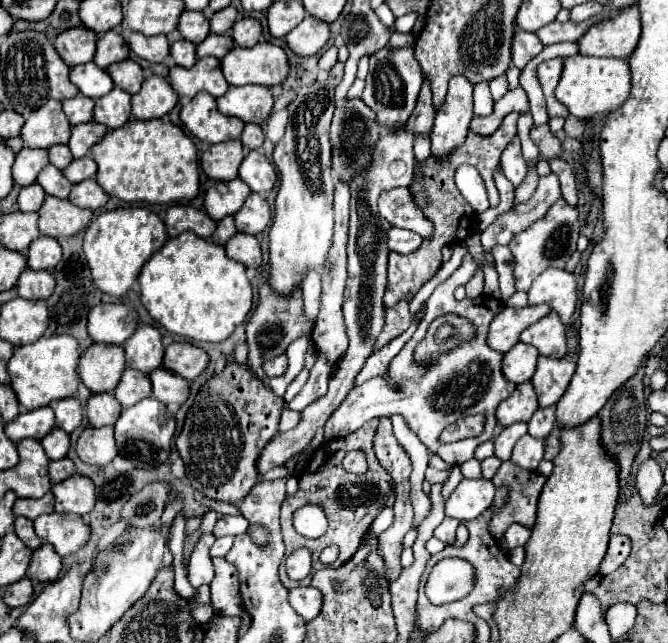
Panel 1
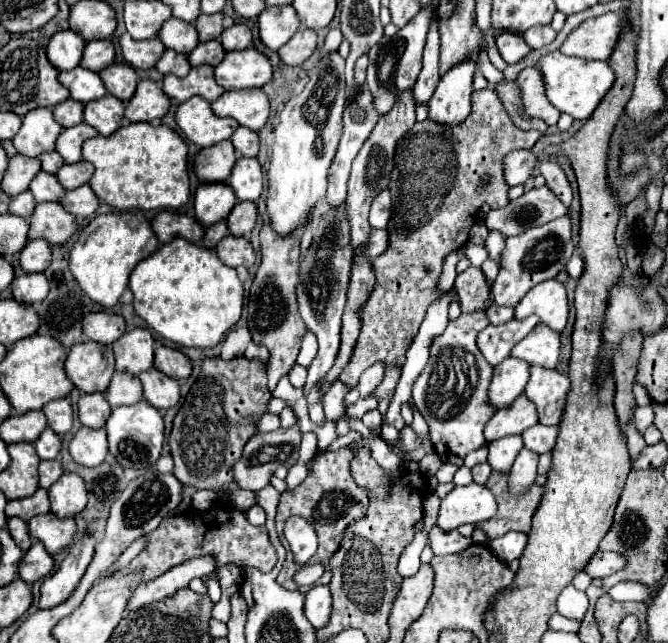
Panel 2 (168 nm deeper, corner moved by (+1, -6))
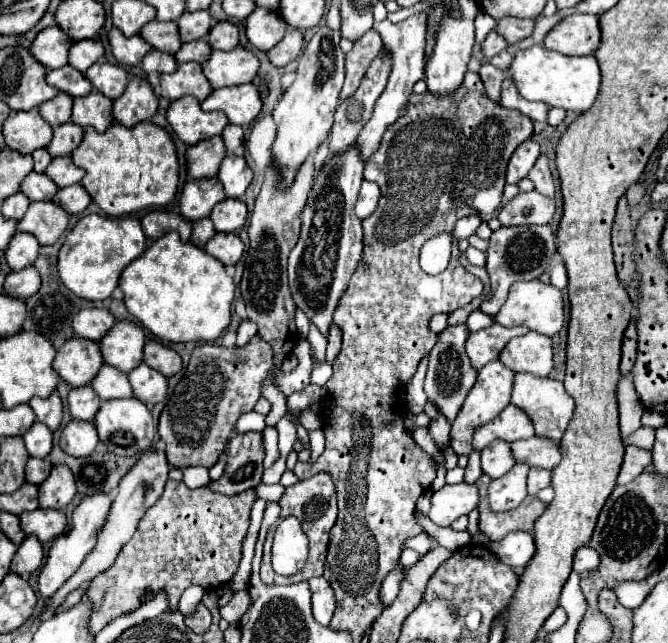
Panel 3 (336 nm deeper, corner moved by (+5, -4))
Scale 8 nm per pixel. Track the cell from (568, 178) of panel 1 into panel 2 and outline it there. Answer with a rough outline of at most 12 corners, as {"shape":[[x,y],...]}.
{"shape":[[541,161],[545,185],[571,205],[571,187],[563,169],[553,161]]}

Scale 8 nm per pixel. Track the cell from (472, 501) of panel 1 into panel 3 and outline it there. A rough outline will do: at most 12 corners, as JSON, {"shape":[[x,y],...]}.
{"shape":[[469,483],[445,485],[431,497],[429,519],[449,527],[479,505]]}

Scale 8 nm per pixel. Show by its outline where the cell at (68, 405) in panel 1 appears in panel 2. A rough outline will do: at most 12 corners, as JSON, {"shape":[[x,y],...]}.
{"shape":[[67,397],[45,403],[41,411],[57,435],[73,425]]}

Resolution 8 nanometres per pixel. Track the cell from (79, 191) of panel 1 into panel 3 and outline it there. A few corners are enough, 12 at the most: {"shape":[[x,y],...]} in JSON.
{"shape":[[83,185],[59,189],[53,203],[81,213],[91,203]]}

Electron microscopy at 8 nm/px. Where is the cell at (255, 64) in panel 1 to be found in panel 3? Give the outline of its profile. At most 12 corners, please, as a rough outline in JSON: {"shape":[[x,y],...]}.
{"shape":[[235,47],[213,51],[203,73],[213,89],[251,83],[259,59]]}

